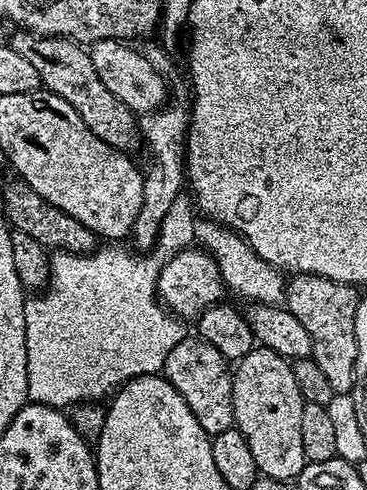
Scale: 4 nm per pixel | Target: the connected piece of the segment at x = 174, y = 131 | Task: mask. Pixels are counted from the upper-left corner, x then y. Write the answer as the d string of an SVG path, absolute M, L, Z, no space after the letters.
M167 104L160 110L143 114L140 118L140 138L144 150L150 153L150 163L144 166L142 183L144 184L144 200L140 204L140 216L136 216L136 224L132 231L133 249L138 252L149 252L154 249L160 236L164 216L168 216L168 208L183 193L187 181L184 169L186 156L186 135L188 133L188 110L184 105Z

